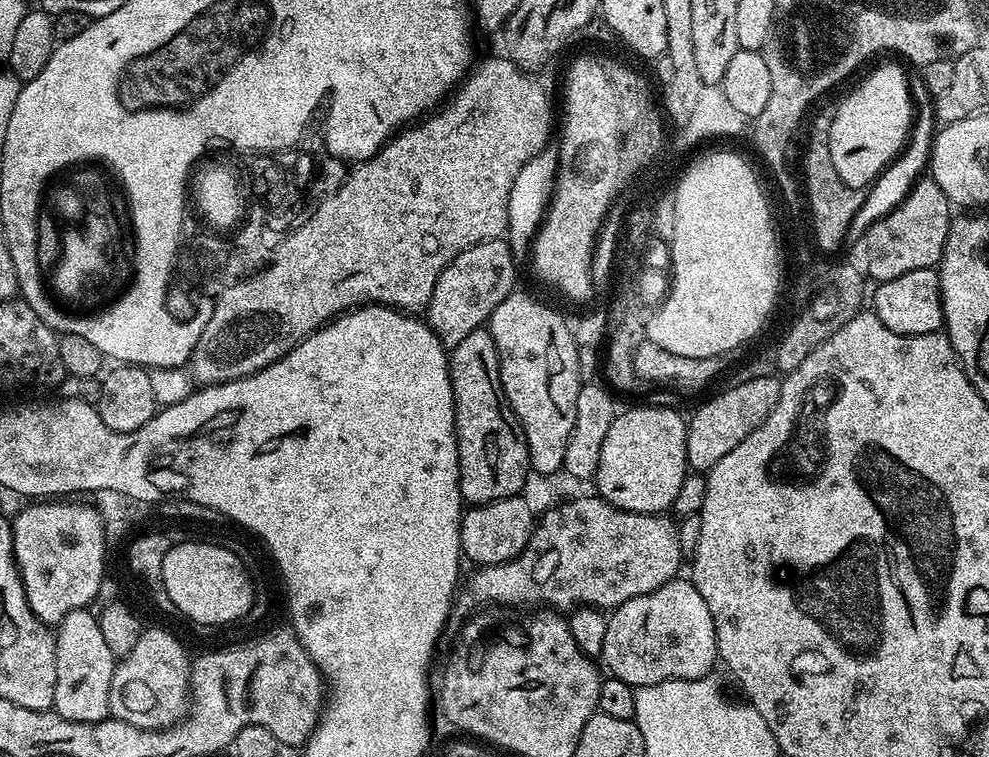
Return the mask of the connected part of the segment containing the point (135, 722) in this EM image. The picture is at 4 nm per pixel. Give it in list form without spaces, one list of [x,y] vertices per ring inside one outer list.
[[[145,627],[134,650],[116,665],[110,682],[109,713],[135,728],[163,730],[185,719],[189,700],[190,656],[166,629]]]

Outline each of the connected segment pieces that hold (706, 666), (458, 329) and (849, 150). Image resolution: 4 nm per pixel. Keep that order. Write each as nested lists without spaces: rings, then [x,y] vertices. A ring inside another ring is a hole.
[[[688,578],[674,579],[650,594],[630,598],[611,609],[600,656],[611,675],[635,689],[667,680],[705,679],[718,664],[710,606]]]
[[[501,238],[478,242],[462,250],[462,254],[458,254],[458,258],[454,258],[454,262],[450,262],[442,274],[438,274],[434,294],[430,294],[426,309],[426,322],[445,350],[458,346],[458,342],[474,334],[474,330],[487,325],[498,302],[505,300],[517,287],[516,266],[518,260],[512,256],[507,239]]]
[[[896,64],[876,68],[840,105],[835,105],[830,126],[830,159],[846,186],[867,189],[900,156],[914,121],[910,80]]]

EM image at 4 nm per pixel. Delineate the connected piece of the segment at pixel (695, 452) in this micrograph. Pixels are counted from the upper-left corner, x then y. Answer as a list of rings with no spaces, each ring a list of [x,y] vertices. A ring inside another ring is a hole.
[[[775,374],[752,378],[732,390],[709,395],[709,400],[693,414],[692,420],[690,416],[687,421],[686,458],[689,469],[706,474],[725,454],[730,454],[730,450],[734,450],[742,438],[754,434],[754,430],[766,422],[770,410],[774,410],[781,387],[781,377]]]

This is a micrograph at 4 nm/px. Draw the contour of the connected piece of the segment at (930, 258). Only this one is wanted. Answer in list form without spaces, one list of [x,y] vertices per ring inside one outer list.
[[[930,178],[918,179],[908,196],[892,212],[869,226],[862,241],[862,249],[868,255],[867,275],[879,282],[902,278],[902,274],[910,274],[910,270],[936,268],[944,253],[946,234],[950,234],[953,219],[954,208],[946,194],[942,194],[942,186]]]

